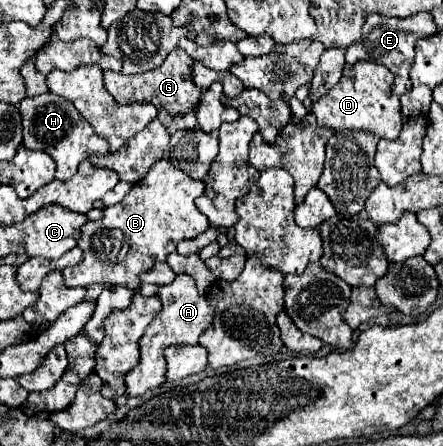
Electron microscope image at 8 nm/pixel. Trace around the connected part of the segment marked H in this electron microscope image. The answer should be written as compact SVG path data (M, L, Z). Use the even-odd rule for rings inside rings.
M43 93L37 97L25 97L19 103L21 123L23 123L23 145L27 149L39 149L53 157L57 163L57 179L67 181L77 173L77 167L83 159L93 153L107 153L109 143L105 137L97 135L93 127L81 117L81 113L63 97L53 93Z

